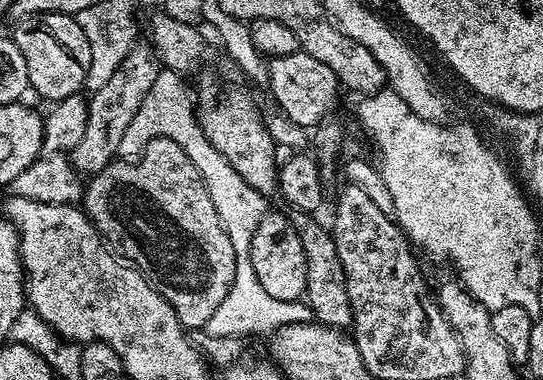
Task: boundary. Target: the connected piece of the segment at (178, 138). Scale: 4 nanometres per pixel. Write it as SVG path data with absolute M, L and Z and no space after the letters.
M176 80L172 86L172 114L160 114L164 106L160 103L160 97L164 94L164 82L158 81L153 84L151 93L147 99L147 109L152 109L156 114L139 112L130 122L126 134L122 138L119 153L124 156L135 156L140 153L149 140L152 138L169 138L190 156L194 168L204 177L208 185L210 200L214 200L214 208L218 212L218 220L222 220L222 228L226 228L226 236L230 236L230 244L234 244L234 256L236 257L236 268L234 270L234 284L230 284L230 292L226 292L226 300L218 304L214 316L205 324L203 331L209 338L214 336L226 336L227 338L247 339L248 334L271 335L273 330L279 326L285 326L291 322L307 322L310 318L310 311L307 301L287 302L286 300L274 300L274 296L266 293L258 276L254 273L254 264L250 262L250 248L254 240L254 230L262 220L264 214L269 213L269 199L259 194L234 168L230 168L230 160L222 156L210 144L206 138L206 132L202 132L200 119L194 109L194 98L188 95L188 90L183 86L183 81Z

